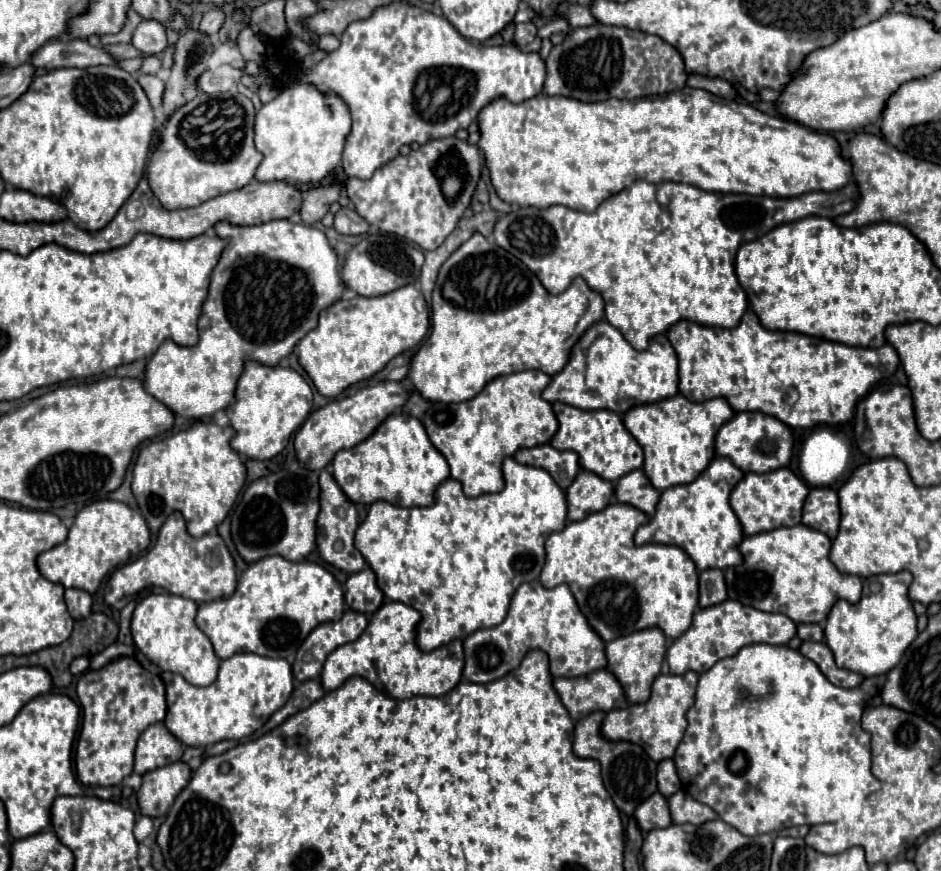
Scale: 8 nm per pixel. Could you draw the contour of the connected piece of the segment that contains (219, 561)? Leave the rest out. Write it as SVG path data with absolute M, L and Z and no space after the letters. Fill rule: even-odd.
M176 511L164 521L164 525L158 531L154 547L146 555L118 567L108 577L104 585L104 603L114 609L122 609L126 603L130 603L130 597L134 599L140 591L150 587L164 587L166 591L192 601L222 599L232 595L236 589L236 565L220 535L208 533L198 539L190 537L186 533L182 515ZM216 547L218 547L218 555L216 555Z

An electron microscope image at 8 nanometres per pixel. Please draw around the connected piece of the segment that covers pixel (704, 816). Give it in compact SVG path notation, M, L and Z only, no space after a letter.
M678 791L676 795L668 797L668 805L670 805L672 823L676 825L682 825L682 823L700 825L700 823L706 823L718 817L708 805L694 801L686 791Z

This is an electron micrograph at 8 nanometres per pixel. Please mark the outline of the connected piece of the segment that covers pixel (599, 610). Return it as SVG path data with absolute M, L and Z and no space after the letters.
M612 503L602 511L588 515L582 521L568 523L562 531L556 531L546 541L546 565L540 573L540 583L546 589L566 583L590 627L600 635L604 643L636 633L640 629L658 627L666 639L678 639L692 623L692 615L698 607L698 569L688 553L674 545L634 545L634 531L646 523L646 515L624 503Z

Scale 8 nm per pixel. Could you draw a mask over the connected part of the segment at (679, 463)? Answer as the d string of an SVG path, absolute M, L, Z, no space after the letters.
M674 395L656 403L630 407L622 415L622 421L644 451L642 471L652 487L664 491L668 487L694 481L708 467L716 455L714 437L718 429L732 417L734 411L722 397L704 403L692 403L684 395Z

